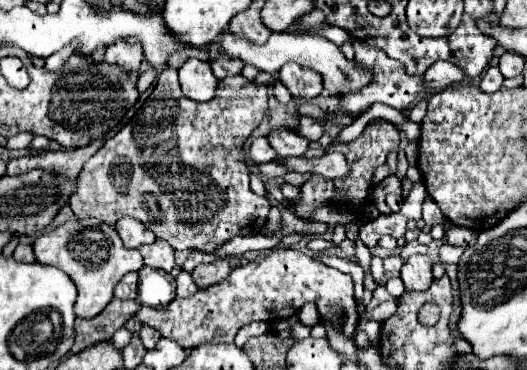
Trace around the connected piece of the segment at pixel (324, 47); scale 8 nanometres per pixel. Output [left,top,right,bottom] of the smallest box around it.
[210,32,374,96]

